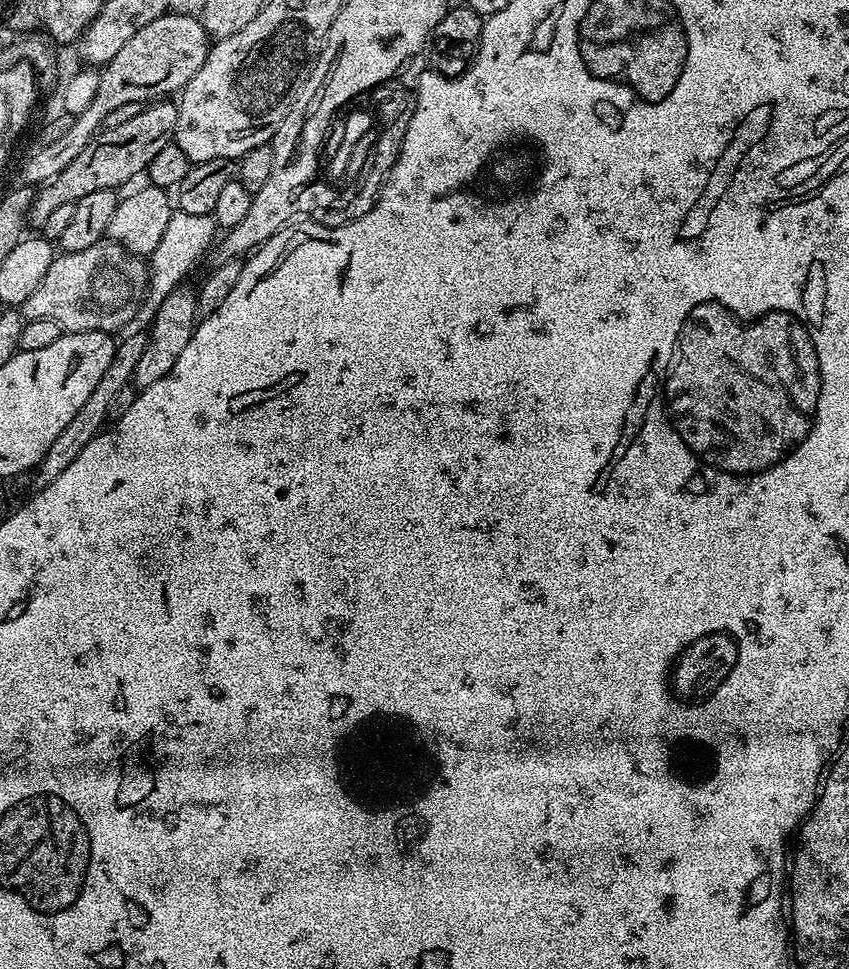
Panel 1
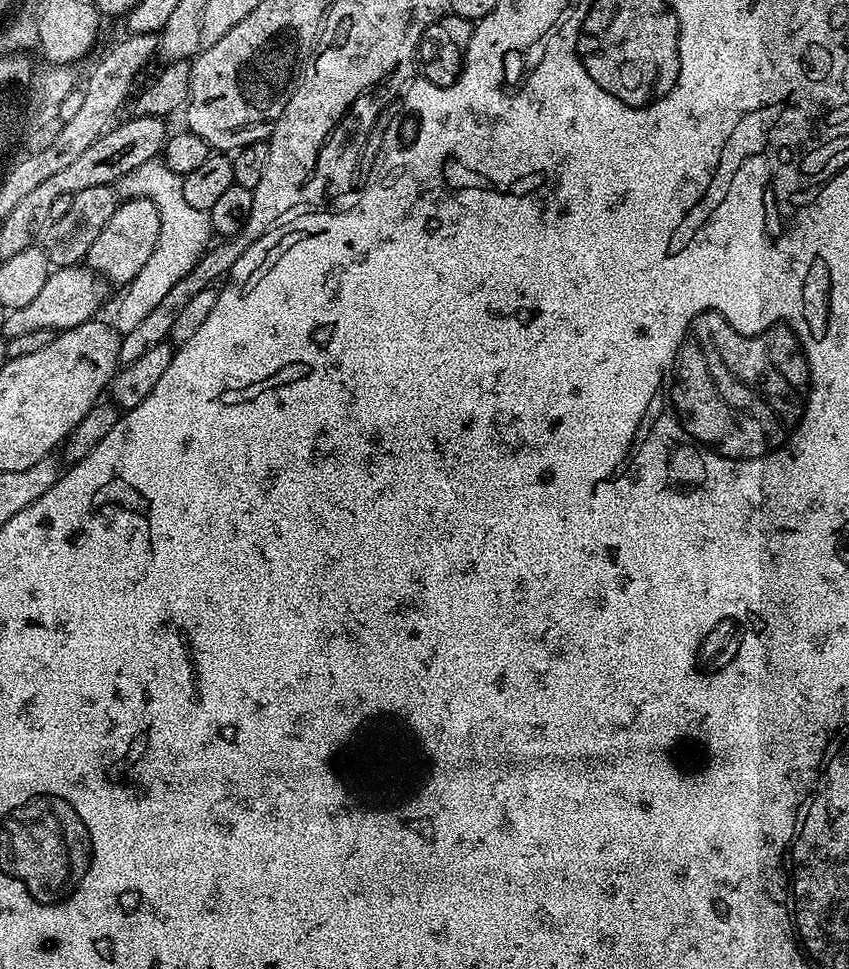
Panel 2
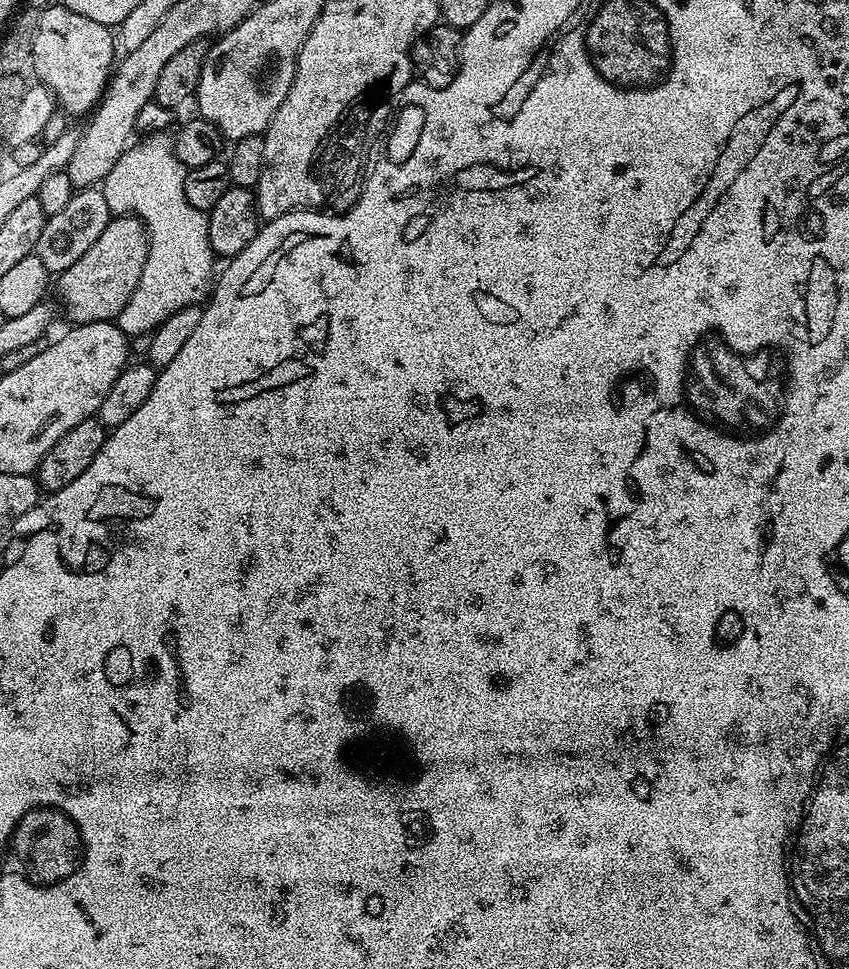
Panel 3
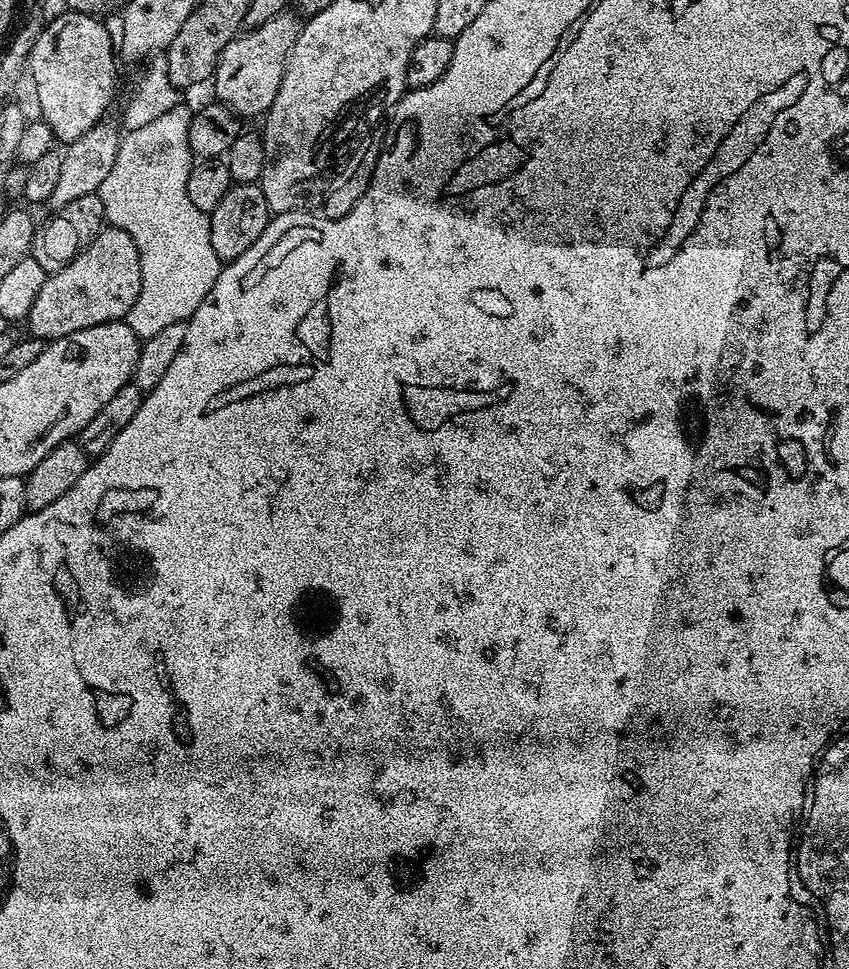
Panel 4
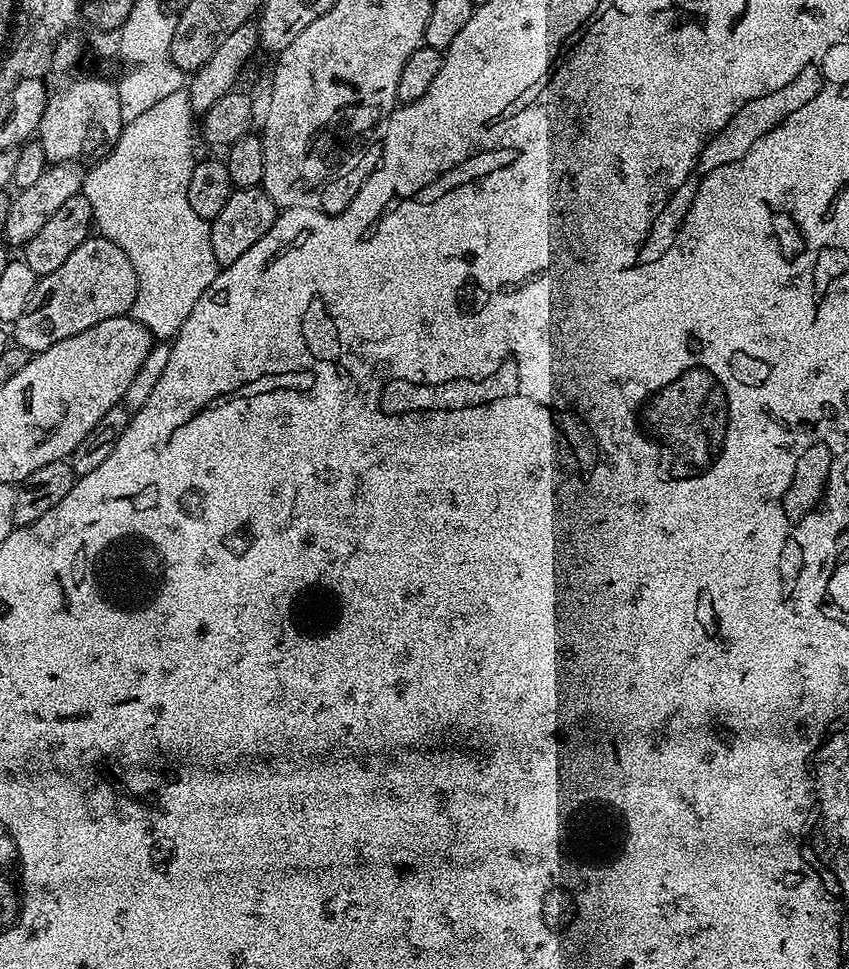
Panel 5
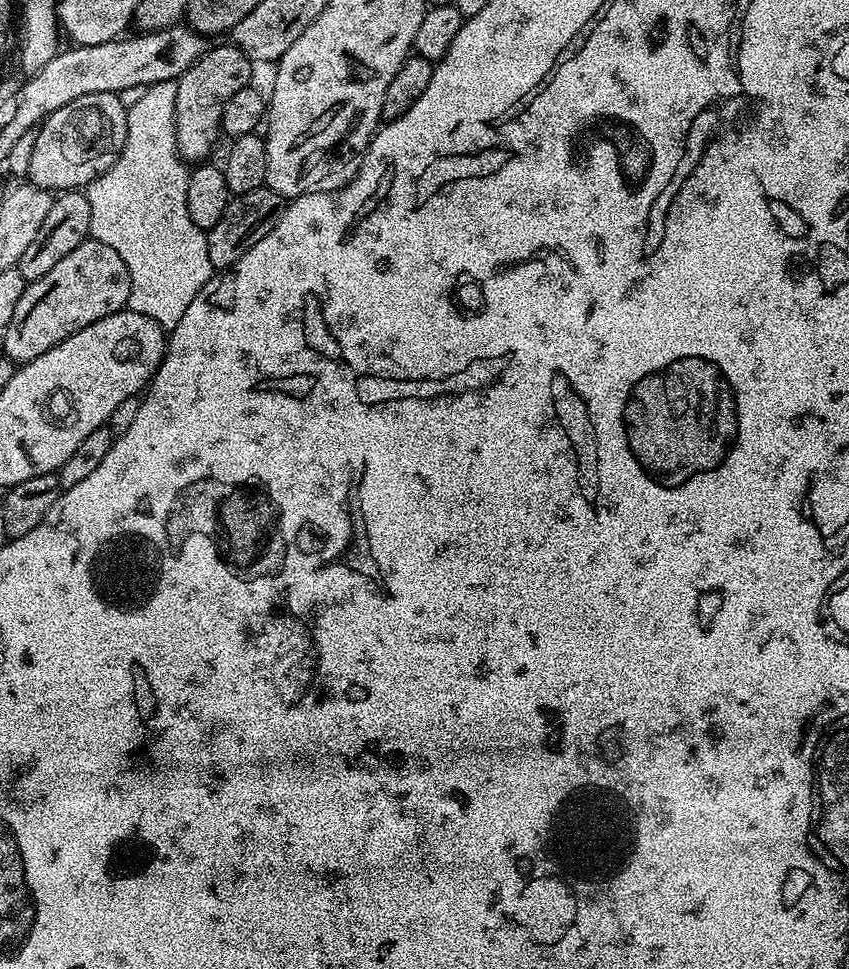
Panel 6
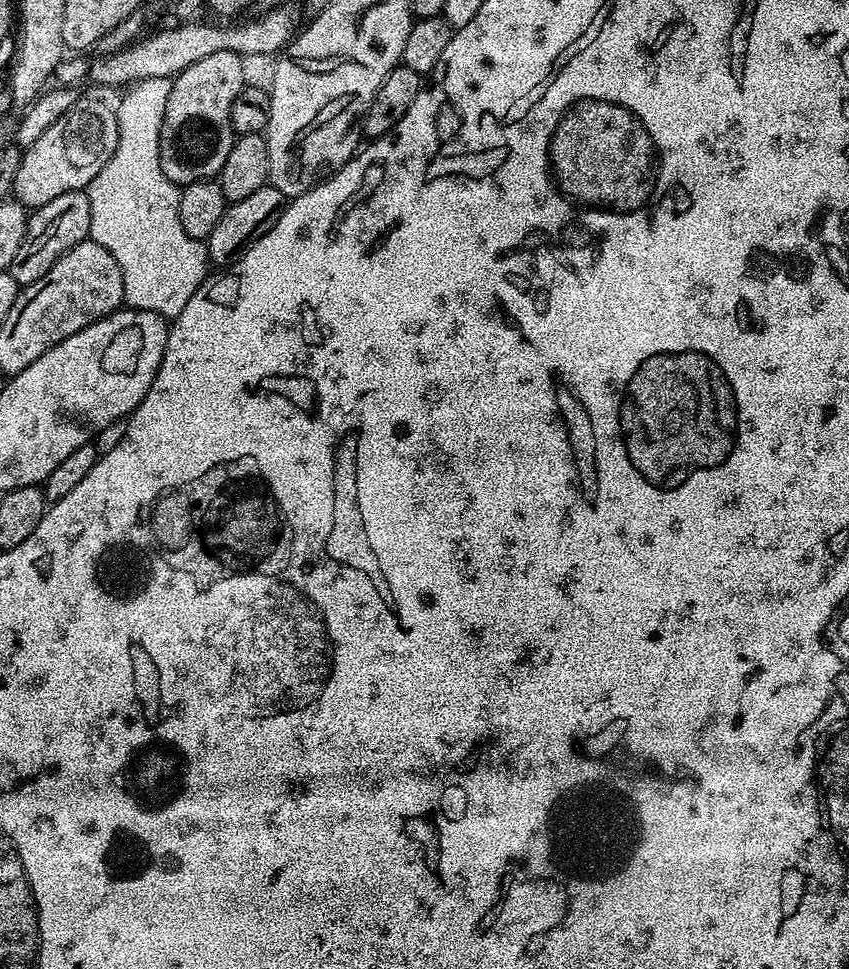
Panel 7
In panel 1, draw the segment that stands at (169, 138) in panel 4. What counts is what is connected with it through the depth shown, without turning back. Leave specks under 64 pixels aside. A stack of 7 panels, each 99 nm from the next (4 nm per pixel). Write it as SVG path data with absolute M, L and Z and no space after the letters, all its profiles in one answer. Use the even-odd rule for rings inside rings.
M179 210L173 211L170 226L166 226L166 234L162 234L162 242L158 242L158 246L150 257L148 293L144 295L144 302L132 320L131 327L133 329L143 329L155 317L156 311L162 306L162 302L166 302L170 293L187 281L184 279L187 278L188 271L203 258L204 251L206 251L206 256L209 249L213 247L217 236L218 225L212 216L186 214Z

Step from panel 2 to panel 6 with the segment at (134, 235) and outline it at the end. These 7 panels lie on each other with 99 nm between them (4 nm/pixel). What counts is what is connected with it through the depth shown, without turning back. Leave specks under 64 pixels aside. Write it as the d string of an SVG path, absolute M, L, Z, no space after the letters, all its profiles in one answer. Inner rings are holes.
M91 238L83 240L62 262L57 262L51 270L46 270L42 278L25 283L24 293L18 301L10 322L2 329L4 336L3 355L17 365L29 364L38 354L46 354L58 342L70 338L70 334L78 334L86 326L98 322L115 312L123 312L128 307L130 298L130 274L126 270L126 262L118 258L118 250L114 246L106 246L106 242L98 242Z

